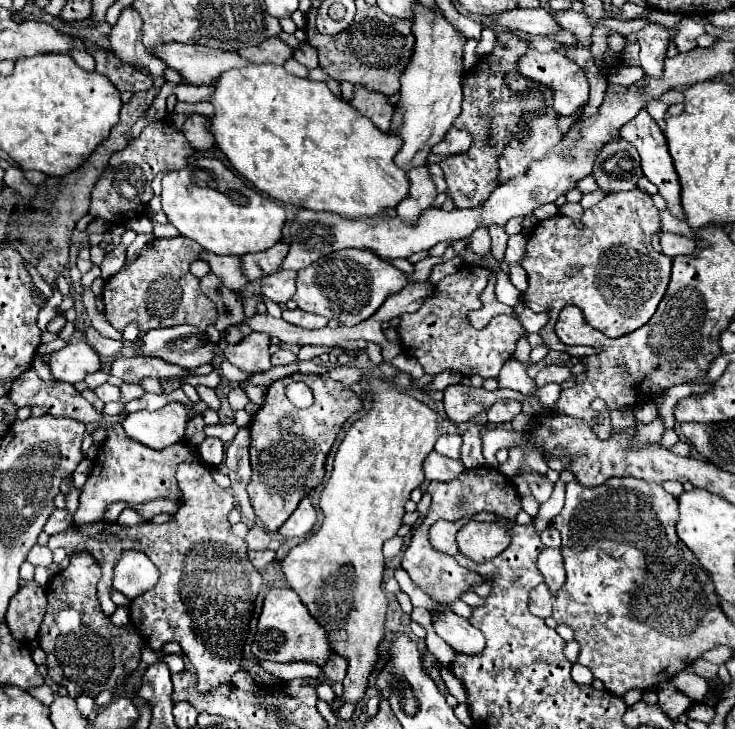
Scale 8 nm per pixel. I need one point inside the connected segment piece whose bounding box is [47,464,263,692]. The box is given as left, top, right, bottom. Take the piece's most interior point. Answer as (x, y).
(188, 606)

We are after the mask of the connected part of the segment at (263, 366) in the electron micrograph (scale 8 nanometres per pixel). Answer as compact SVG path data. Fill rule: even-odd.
M251 332L239 344L225 346L223 356L231 364L235 364L237 368L241 368L241 370L245 370L249 374L267 372L267 370L271 370L269 346L271 346L271 338L267 334Z

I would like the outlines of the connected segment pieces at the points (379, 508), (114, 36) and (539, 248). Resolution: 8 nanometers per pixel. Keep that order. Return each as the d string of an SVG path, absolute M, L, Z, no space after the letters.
M379 378L369 380L369 388L375 394L371 410L361 416L343 438L331 478L321 494L319 508L323 512L323 522L319 530L309 536L303 544L297 544L289 550L289 554L281 562L281 570L291 590L295 590L301 602L307 606L311 616L327 630L331 648L349 660L349 670L343 680L343 702L361 700L367 688L369 674L377 662L379 646L385 640L385 612L387 612L387 596L381 588L383 574L387 568L385 556L381 552L383 542L393 538L401 528L403 520L403 506L409 500L409 494L421 486L423 482L423 468L421 462L433 450L437 438L443 432L457 434L457 426L433 412L427 404L395 390L393 384L387 384Z
M133 6L121 10L117 24L111 28L109 40L117 58L133 66L141 64L151 76L163 76L163 70L167 66L161 60L153 58L141 44L141 18Z
M639 188L629 192L613 192L593 208L585 210L581 216L581 224L583 226L577 228L571 218L561 214L541 220L529 238L525 256L521 260L521 266L525 268L529 280L529 288L523 294L523 304L527 304L533 312L543 312L547 308L553 308L549 312L549 322L541 328L539 334L551 350L567 352L571 356L589 356L589 352L587 354L577 352L575 346L561 344L561 340L553 332L557 316L565 306L571 304L581 308L583 318L589 326L593 326L595 330L603 332L609 338L621 338L649 322L649 318L655 314L667 290L671 276L671 258L665 254L657 254L651 248L651 234L661 228L661 218L659 218L659 210L655 208L647 192L641 192Z

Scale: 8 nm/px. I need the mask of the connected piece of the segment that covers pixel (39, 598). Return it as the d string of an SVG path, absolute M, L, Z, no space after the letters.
M33 580L25 582L19 592L11 598L5 614L11 634L17 640L35 640L39 624L47 610L47 594Z

